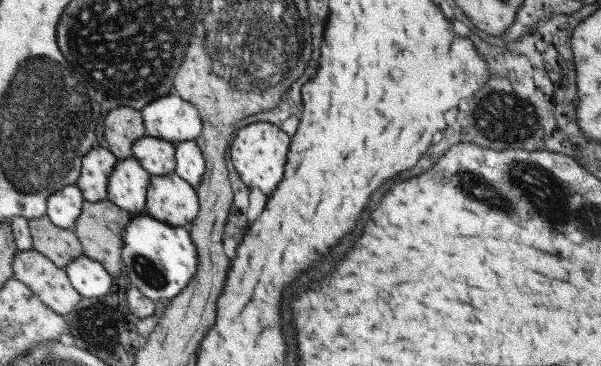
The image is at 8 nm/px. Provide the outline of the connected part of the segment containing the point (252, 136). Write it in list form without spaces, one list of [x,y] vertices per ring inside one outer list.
[[[258,121],[250,123],[238,130],[230,142],[231,162],[238,174],[250,189],[259,188],[267,197],[276,190],[278,182],[284,178],[291,136],[278,125],[270,122]]]

